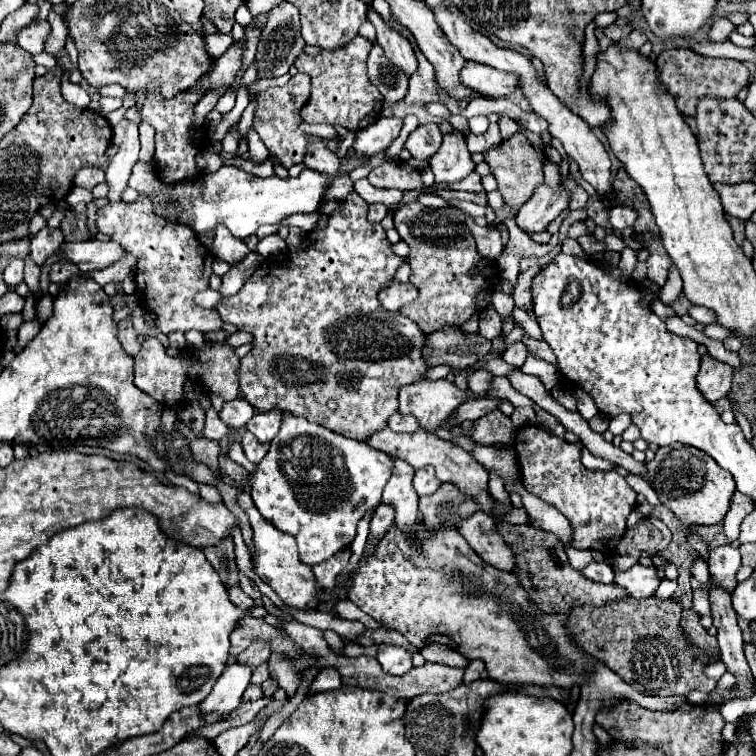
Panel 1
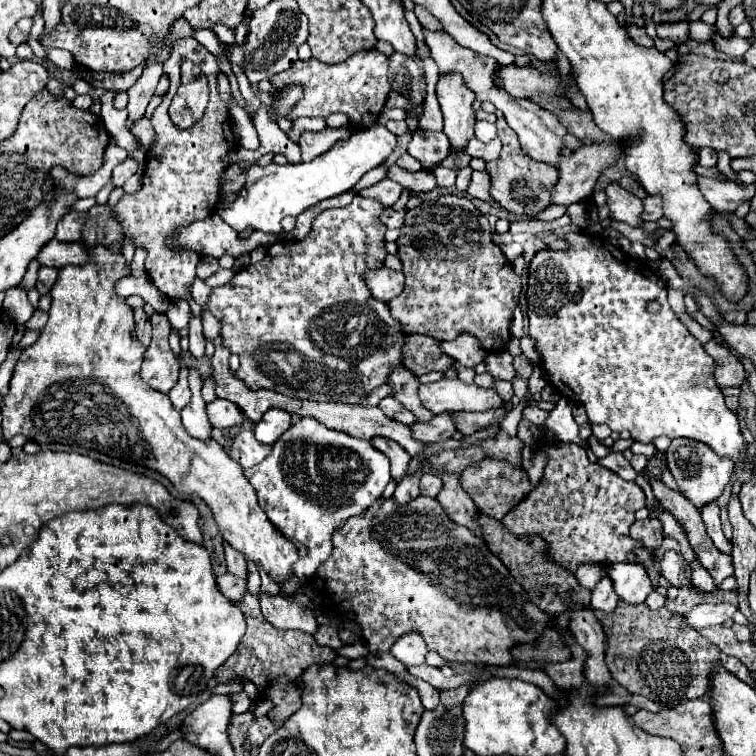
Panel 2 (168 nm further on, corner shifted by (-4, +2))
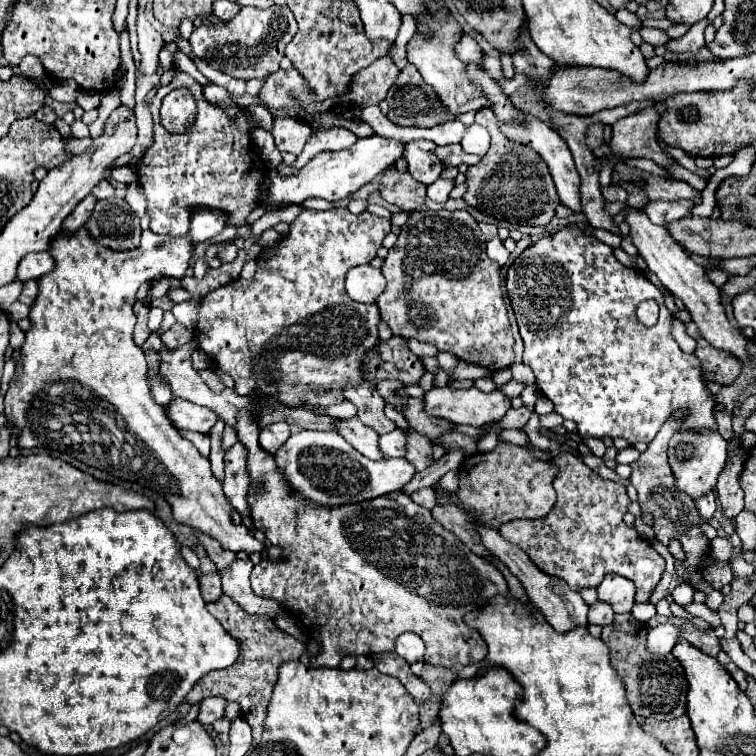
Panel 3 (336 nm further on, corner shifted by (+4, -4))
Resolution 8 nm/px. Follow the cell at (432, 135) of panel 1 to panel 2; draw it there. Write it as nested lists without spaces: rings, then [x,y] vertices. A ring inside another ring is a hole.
[[[415,130],[407,152],[413,158],[417,158],[423,164],[423,168],[429,168],[449,156],[449,140],[443,132]]]

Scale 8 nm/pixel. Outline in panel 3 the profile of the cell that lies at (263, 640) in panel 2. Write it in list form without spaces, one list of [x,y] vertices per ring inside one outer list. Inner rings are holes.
[[[221,594],[219,602],[209,602],[207,610],[221,622],[221,626],[225,628],[227,634],[231,634],[233,638],[239,640],[241,652],[239,652],[239,658],[233,666],[205,674],[193,686],[193,690],[185,696],[185,702],[187,704],[197,704],[207,696],[221,696],[227,702],[237,702],[239,708],[241,708],[241,718],[247,720],[247,724],[253,730],[253,742],[251,742],[251,750],[253,750],[261,742],[263,720],[267,716],[267,702],[269,702],[273,686],[277,682],[277,670],[283,662],[299,660],[301,654],[305,652],[305,644],[295,640],[293,636],[281,632],[277,626],[273,626],[275,622],[271,618],[259,616],[259,614],[247,614],[227,594]]]

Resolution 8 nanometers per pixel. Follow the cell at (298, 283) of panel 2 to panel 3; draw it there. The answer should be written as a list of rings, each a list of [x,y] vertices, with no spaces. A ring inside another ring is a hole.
[[[335,208],[335,210],[303,210],[289,228],[289,234],[283,236],[275,246],[263,248],[261,254],[257,256],[257,272],[253,278],[245,280],[245,278],[235,278],[225,286],[215,288],[213,292],[209,292],[205,298],[201,298],[199,304],[199,320],[195,326],[195,338],[199,342],[199,348],[209,354],[209,358],[213,358],[213,362],[217,364],[217,368],[221,368],[225,374],[229,374],[237,388],[235,392],[239,396],[249,396],[253,390],[261,390],[263,394],[273,394],[275,398],[279,398],[283,404],[289,406],[297,406],[303,404],[305,408],[317,408],[317,406],[331,406],[331,404],[339,404],[343,402],[343,386],[347,386],[347,382],[361,382],[363,376],[359,374],[359,358],[363,358],[363,354],[377,342],[377,324],[379,324],[379,308],[377,306],[367,306],[367,304],[359,304],[355,300],[351,300],[343,288],[343,278],[347,274],[349,268],[371,262],[377,256],[377,250],[381,248],[383,238],[389,234],[391,228],[391,220],[387,218],[377,218],[369,212],[361,212],[361,214],[351,214],[347,208]]]

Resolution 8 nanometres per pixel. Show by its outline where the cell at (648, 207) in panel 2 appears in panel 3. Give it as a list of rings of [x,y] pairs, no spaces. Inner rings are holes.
[[[675,200],[675,202],[649,202],[645,206],[645,214],[653,224],[665,226],[667,222],[685,218],[691,214],[695,202],[693,200]]]

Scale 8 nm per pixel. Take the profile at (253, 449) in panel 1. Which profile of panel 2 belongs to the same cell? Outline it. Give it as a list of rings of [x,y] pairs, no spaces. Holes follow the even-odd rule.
[[[241,430],[235,438],[233,438],[233,446],[229,450],[229,456],[239,462],[243,468],[255,466],[259,464],[267,454],[271,452],[271,446],[267,444],[259,444],[253,436],[251,430]]]

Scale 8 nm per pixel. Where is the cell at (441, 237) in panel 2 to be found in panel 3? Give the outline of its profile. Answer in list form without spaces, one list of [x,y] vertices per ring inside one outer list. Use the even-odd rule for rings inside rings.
[[[467,210],[411,212],[395,246],[389,250],[381,272],[387,278],[387,290],[377,298],[377,306],[381,310],[381,318],[389,324],[395,336],[433,344],[443,352],[451,352],[459,360],[485,366],[489,370],[503,370],[515,362],[515,340],[501,294],[501,272],[499,266],[487,258],[485,236]]]

